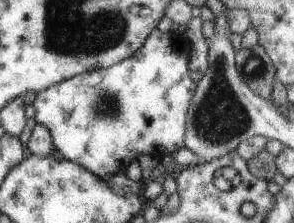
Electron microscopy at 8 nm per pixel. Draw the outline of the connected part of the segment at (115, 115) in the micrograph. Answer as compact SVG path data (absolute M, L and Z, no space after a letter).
M155 28L154 32L147 38L147 41L137 50L131 57L125 58L112 66L91 70L74 78L69 78L64 82L52 85L50 88L43 89L37 93L37 99L34 102L35 107L35 121L42 126L45 126L49 133L52 135L54 148L57 149L63 158L77 164L83 169L89 170L92 174L95 174L99 179L105 180L109 188L115 193L122 193L127 195L130 193L140 194L139 188L144 184L142 182L129 181L126 176L126 169L130 166L131 161L137 159L139 154L171 154L174 155L180 148L184 147L186 138L186 121L189 106L196 92L197 84L190 78L190 71L188 68L190 62L191 44L190 40L183 34L177 34L173 32L161 32L158 28Z

